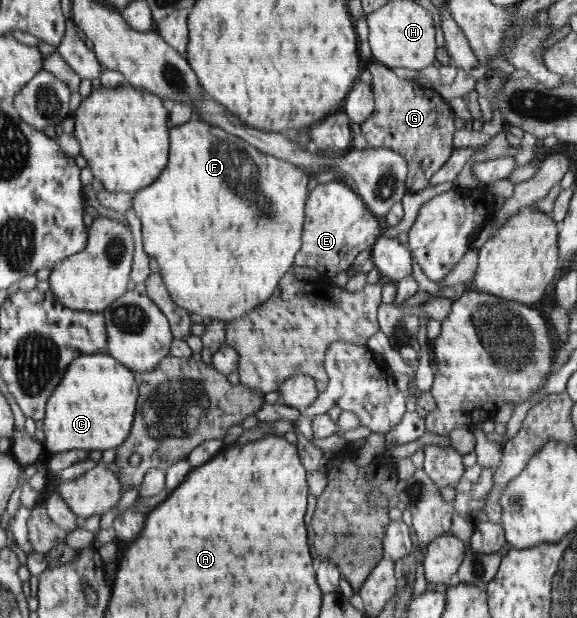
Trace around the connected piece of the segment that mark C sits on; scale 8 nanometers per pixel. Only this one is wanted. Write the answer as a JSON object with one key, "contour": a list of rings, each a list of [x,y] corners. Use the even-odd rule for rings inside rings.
{"contour":[[[96,353],[74,359],[58,385],[58,393],[50,397],[44,421],[46,454],[57,454],[73,449],[104,451],[122,445],[130,434],[135,419],[138,397],[137,374],[120,365],[110,354]]]}

